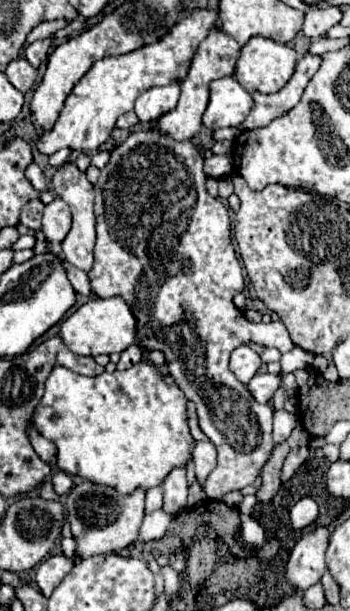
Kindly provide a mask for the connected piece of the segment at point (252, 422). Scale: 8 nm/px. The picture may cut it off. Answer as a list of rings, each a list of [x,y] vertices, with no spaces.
[[[142,128],[132,132],[124,142],[120,142],[118,146],[112,148],[110,152],[110,160],[108,164],[100,170],[100,178],[98,178],[98,186],[94,186],[94,194],[96,194],[96,232],[98,232],[98,240],[96,240],[96,248],[94,248],[94,266],[88,272],[90,278],[90,288],[98,298],[108,298],[108,296],[122,296],[128,306],[132,308],[136,320],[138,320],[138,344],[146,350],[162,350],[166,354],[166,364],[168,364],[168,372],[176,374],[176,382],[180,386],[180,390],[186,394],[188,400],[196,402],[196,414],[198,414],[198,426],[200,430],[210,438],[210,442],[214,444],[216,452],[218,452],[218,462],[216,468],[208,474],[206,482],[204,482],[204,492],[210,500],[220,500],[228,490],[240,490],[248,484],[252,484],[262,466],[266,464],[274,442],[272,442],[272,408],[268,404],[258,404],[252,394],[248,392],[248,388],[236,380],[236,376],[228,370],[228,358],[230,352],[234,348],[238,348],[240,344],[262,344],[262,346],[274,346],[278,348],[282,354],[290,352],[294,348],[286,326],[280,320],[274,320],[269,323],[253,323],[248,322],[244,318],[244,312],[240,312],[232,298],[244,288],[244,278],[242,278],[242,268],[236,260],[236,252],[230,240],[230,216],[228,210],[224,208],[224,204],[220,202],[220,198],[212,198],[206,190],[206,174],[202,170],[204,166],[204,158],[200,156],[200,152],[196,150],[196,146],[192,144],[192,140],[186,142],[178,142],[172,136],[156,130],[156,128]]]

